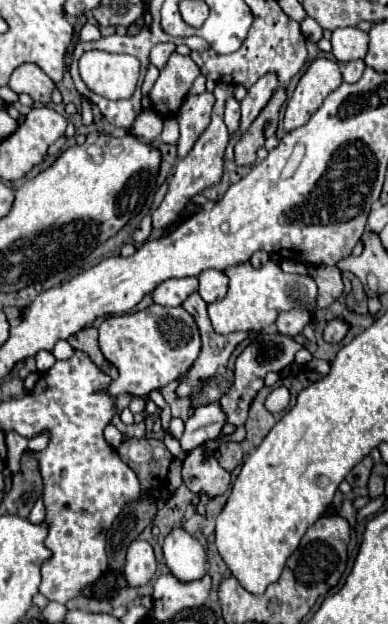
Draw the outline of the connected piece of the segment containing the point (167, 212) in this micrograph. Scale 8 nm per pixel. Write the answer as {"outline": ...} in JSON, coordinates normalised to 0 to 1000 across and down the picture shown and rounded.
{"outline":[[[559,135],[549,151],[554,151],[554,170],[549,170],[544,199],[513,218],[513,224],[497,231],[492,244],[451,263],[446,279],[436,285],[430,311],[420,317],[420,327],[410,327],[410,333],[394,340],[394,365],[430,365],[441,356],[451,356],[461,340],[477,333],[477,327],[497,314],[508,314],[513,308],[523,308],[528,301],[539,301],[539,298],[549,298],[549,295],[559,295],[570,288],[570,279],[575,279],[575,244],[580,244],[585,228],[590,228],[590,212],[585,212],[585,202],[575,196],[575,173],[580,173],[580,157],[590,157],[601,151],[601,138]]]}

